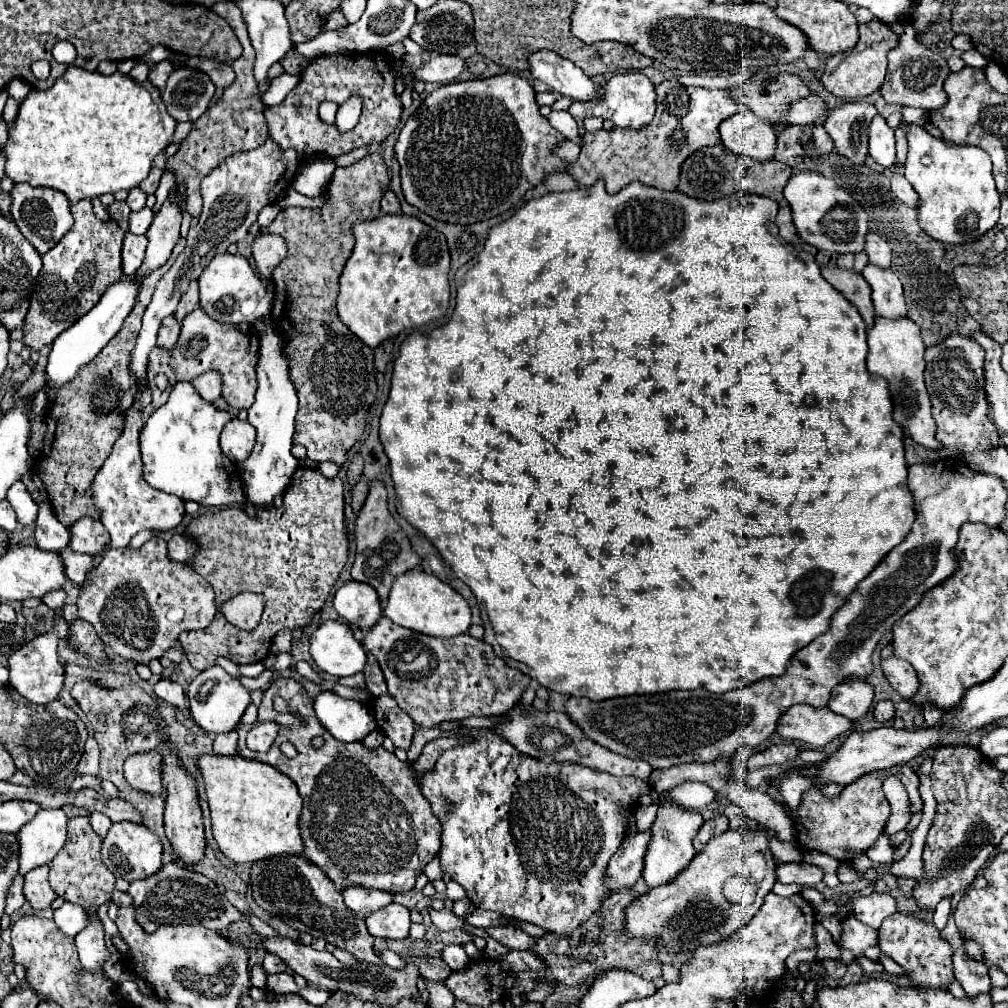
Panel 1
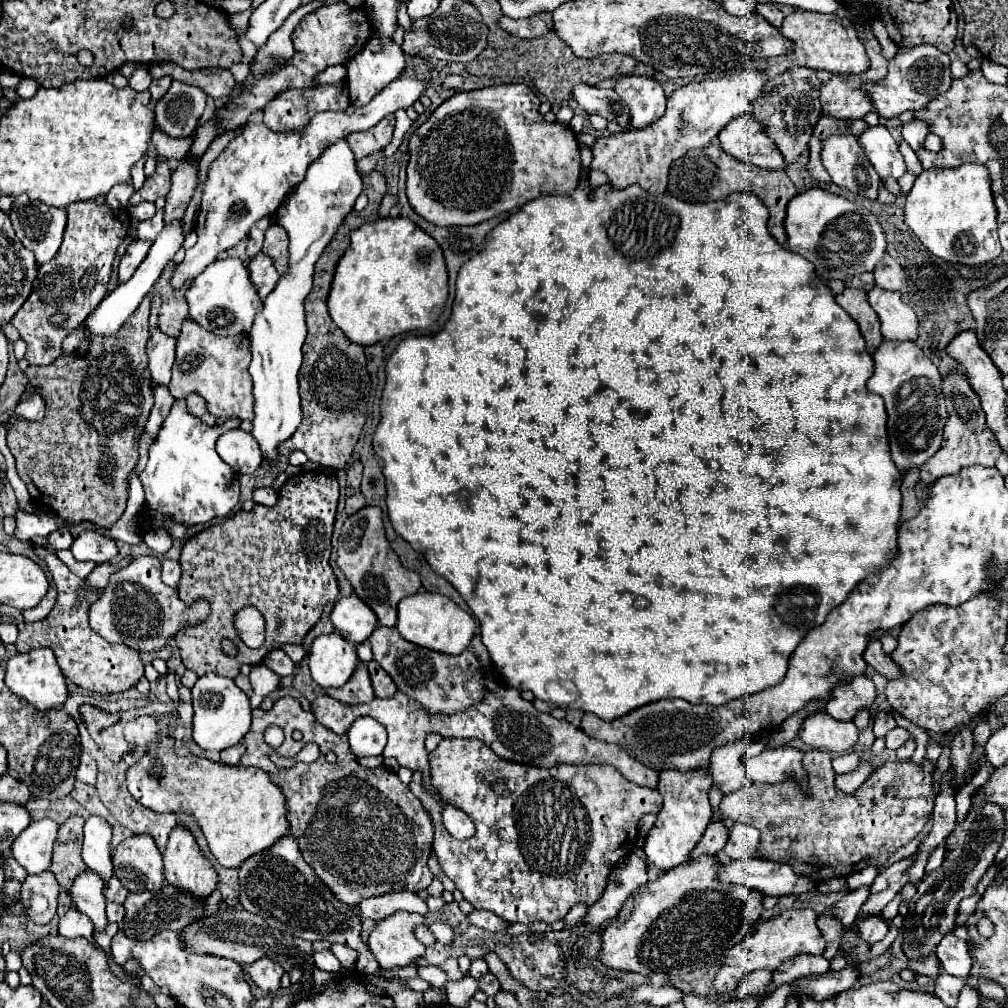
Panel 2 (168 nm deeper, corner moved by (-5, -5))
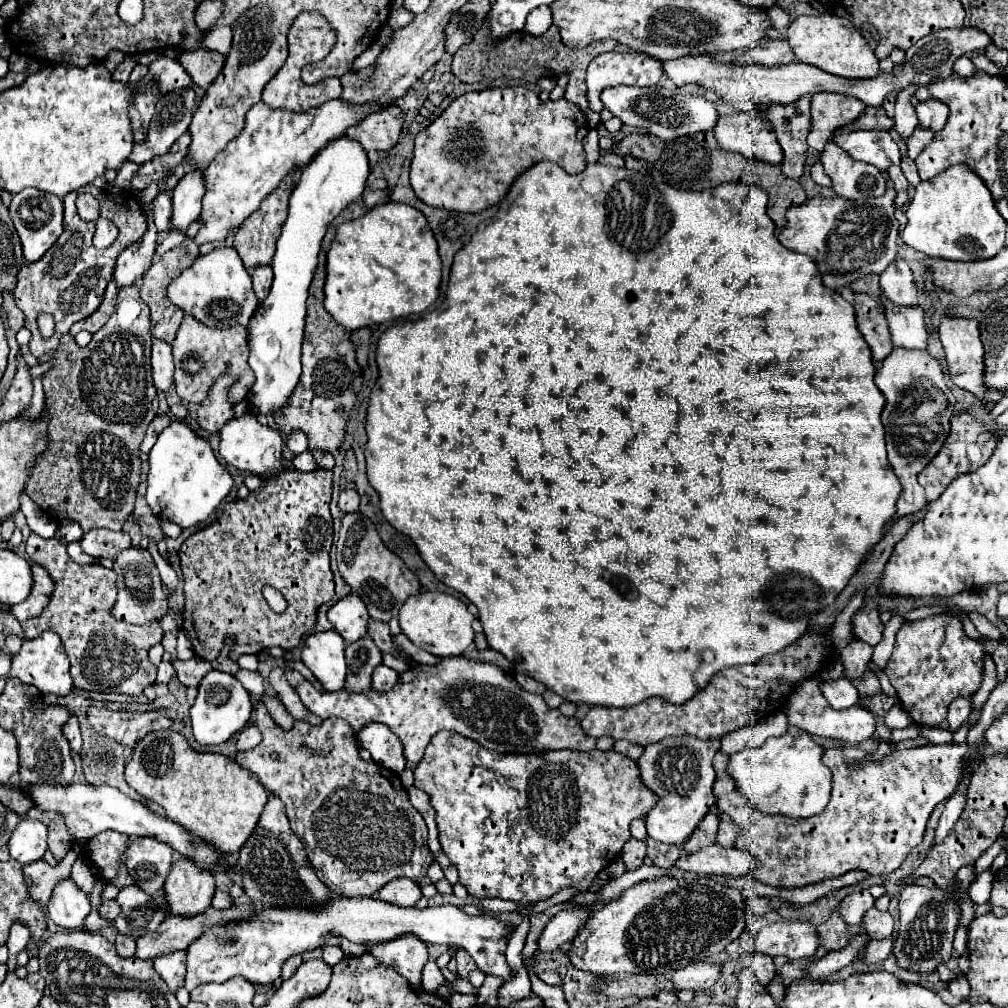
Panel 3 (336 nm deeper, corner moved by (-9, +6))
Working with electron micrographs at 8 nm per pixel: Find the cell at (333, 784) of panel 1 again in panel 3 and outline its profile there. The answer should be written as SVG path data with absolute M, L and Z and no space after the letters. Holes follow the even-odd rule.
M257 701L255 725L263 735L261 743L249 751L239 751L235 761L257 775L263 787L275 791L285 803L293 833L299 835L319 879L323 879L333 893L373 897L383 885L397 877L409 877L419 883L427 875L433 853L425 847L427 825L421 813L409 803L399 775L379 767L375 761L363 761L359 757L355 735L343 719L325 719L321 725L295 721L295 727L285 731L271 719L265 705ZM273 753L277 753L279 759L273 759Z

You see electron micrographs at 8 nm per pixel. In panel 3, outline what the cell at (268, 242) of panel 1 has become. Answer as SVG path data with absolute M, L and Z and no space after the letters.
M259 265L253 269L253 289L259 297L259 301L263 301L269 293L269 287L271 287L271 265Z

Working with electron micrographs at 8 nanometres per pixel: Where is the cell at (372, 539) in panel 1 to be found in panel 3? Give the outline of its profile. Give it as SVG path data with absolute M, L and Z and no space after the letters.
M361 511L343 515L343 525L339 531L339 541L337 541L339 573L351 585L351 589L355 589L355 593L363 599L371 619L389 623L393 637L401 633L401 627L397 621L399 607L409 595L417 595L421 591L419 577L401 561L403 559L399 559L399 555L393 555L383 545L383 541L379 539L377 527L371 523L371 519L367 519L367 515L363 515Z

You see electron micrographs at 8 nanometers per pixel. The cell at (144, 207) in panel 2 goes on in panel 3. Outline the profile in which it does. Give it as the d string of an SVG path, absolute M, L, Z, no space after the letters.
M159 193L151 205L153 205L153 221L159 229L159 233L167 233L169 231L169 217L171 217L171 195Z

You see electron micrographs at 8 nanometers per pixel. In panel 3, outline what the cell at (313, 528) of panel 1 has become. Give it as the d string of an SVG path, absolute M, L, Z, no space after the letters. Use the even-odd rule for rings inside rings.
M285 469L285 471L281 471L279 475L267 479L265 485L263 485L257 493L251 493L247 499L243 499L243 501L237 499L237 501L227 503L225 509L223 509L223 517L221 517L219 521L215 521L213 525L205 527L205 529L201 529L201 531L195 531L191 537L187 537L187 541L185 541L185 543L181 545L181 549L179 549L181 571L183 571L183 593L185 593L185 619L183 619L183 623L181 623L181 629L189 633L189 639L191 639L191 645L193 645L193 653L195 653L195 655L199 655L199 657L205 659L205 661L215 661L215 659L219 657L219 653L221 653L225 635L237 637L237 643L233 645L233 649L231 649L231 653L229 653L229 659L233 659L233 661L237 661L239 655L243 655L243 653L253 653L253 655L257 655L257 653L261 653L263 649L275 647L275 645L279 645L279 647L283 647L283 649L293 649L293 647L297 647L297 645L301 643L303 635L315 625L315 619L317 619L315 615L317 615L319 605L327 603L327 601L335 595L335 581L333 581L333 573L331 573L331 567L329 567L329 549L331 549L331 537L333 537L331 513L329 513L331 491L333 491L333 473L331 473L331 471L315 469L315 471L305 473L305 471L297 471L297 469L293 469L293 471L291 471L291 469ZM265 585L271 585L271 587L279 589L279 591L285 595L285 599L287 599L287 603L289 603L285 615L291 613L291 619L281 617L281 615L277 615L277 613L273 613L273 611L269 609L269 605L267 605L267 601L265 601L265 597L263 597L263 593L261 593L261 589L263 589Z

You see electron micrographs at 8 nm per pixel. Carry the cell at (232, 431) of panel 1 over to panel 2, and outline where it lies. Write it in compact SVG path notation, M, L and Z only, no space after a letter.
M241 428L223 432L217 440L215 450L221 456L221 460L231 466L235 474L253 474L263 462L259 444L251 434L243 432Z

